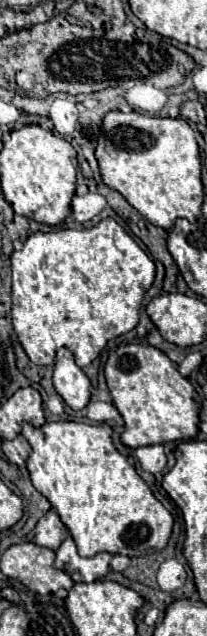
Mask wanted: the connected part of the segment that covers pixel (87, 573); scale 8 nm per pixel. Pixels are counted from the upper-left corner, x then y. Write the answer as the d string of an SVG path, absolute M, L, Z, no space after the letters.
M67 538L55 552L55 568L69 574L73 582L95 582L103 578L109 570L109 562L109 552L99 552L93 558L79 556L73 538Z

